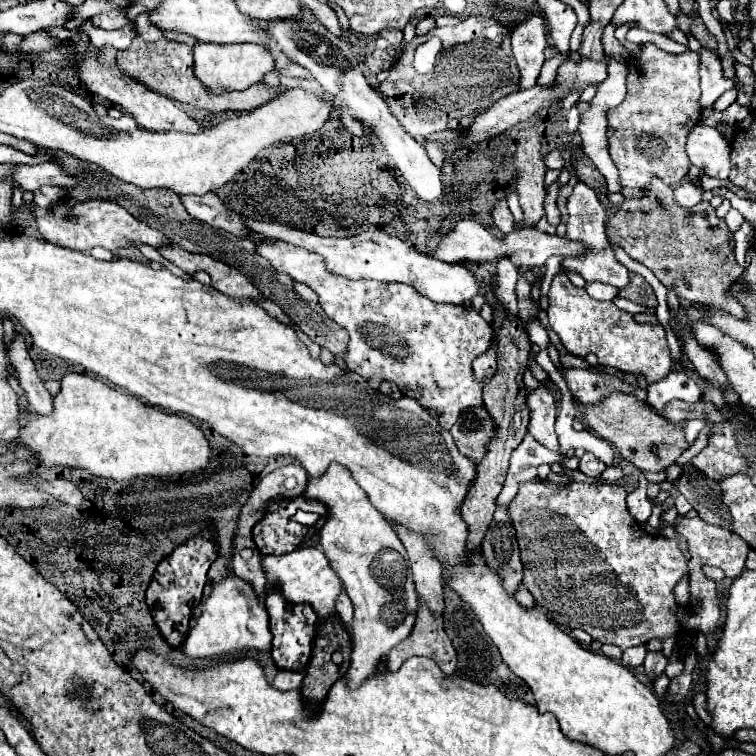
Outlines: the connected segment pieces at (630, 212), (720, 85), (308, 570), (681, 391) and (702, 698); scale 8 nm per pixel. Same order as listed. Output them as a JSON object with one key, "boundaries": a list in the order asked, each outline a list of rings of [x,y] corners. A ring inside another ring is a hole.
{"boundaries":[[[[654,180],[652,188],[646,190],[644,198],[638,198],[638,200],[626,198],[624,204],[608,218],[606,234],[620,248],[624,248],[630,258],[634,258],[636,262],[650,268],[666,288],[676,288],[676,292],[682,300],[692,302],[692,304],[710,306],[710,308],[720,308],[738,320],[748,320],[748,312],[744,310],[744,306],[740,302],[736,302],[732,296],[728,296],[728,292],[732,292],[732,288],[740,284],[740,276],[744,274],[744,270],[736,262],[734,250],[728,244],[730,232],[728,232],[726,222],[716,216],[714,208],[708,202],[700,202],[692,208],[678,206],[674,202],[672,192],[674,190],[670,186],[666,186],[660,180]]],[[[702,46],[698,54],[700,54],[700,78],[702,78],[702,108],[712,108],[712,104],[720,94],[734,88],[734,80],[724,76],[716,52]]],[[[312,546],[312,548],[294,550],[282,556],[264,556],[264,570],[268,574],[268,592],[278,588],[288,598],[288,602],[294,602],[294,604],[308,602],[314,608],[314,612],[320,616],[320,620],[322,618],[326,620],[328,616],[336,614],[334,602],[336,602],[336,596],[340,594],[340,578],[330,568],[330,562],[320,548]]],[[[666,376],[660,382],[648,384],[648,404],[660,412],[666,402],[673,399],[680,399],[687,402],[696,402],[701,397],[701,390],[698,384],[690,376]]],[[[697,692],[692,698],[692,704],[695,708],[697,715],[704,722],[705,725],[709,725],[712,718],[709,712],[706,710],[706,695],[704,692]]]]}

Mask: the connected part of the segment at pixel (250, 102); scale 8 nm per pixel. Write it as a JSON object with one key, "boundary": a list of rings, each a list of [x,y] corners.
{"boundary":[[[136,34],[130,48],[118,52],[118,68],[124,76],[130,76],[130,78],[142,82],[144,86],[148,86],[150,90],[156,90],[158,94],[164,94],[176,102],[184,102],[184,104],[190,104],[194,108],[208,110],[208,112],[226,112],[226,110],[250,112],[256,106],[262,106],[264,102],[270,102],[272,98],[276,98],[276,94],[280,94],[280,90],[282,90],[280,86],[270,88],[264,82],[258,82],[256,86],[250,86],[244,92],[226,92],[222,96],[212,94],[200,82],[196,82],[192,64],[194,64],[192,48],[186,44],[174,42],[174,40],[168,40],[166,36],[162,36],[156,42],[146,42],[142,36]]]}

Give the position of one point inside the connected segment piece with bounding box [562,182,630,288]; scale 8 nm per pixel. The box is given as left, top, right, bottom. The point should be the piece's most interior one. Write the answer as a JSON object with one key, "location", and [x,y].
{"location":[587,216]}

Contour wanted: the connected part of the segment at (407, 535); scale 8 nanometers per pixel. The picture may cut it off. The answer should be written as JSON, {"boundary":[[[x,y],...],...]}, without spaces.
{"boundary":[[[398,526],[396,532],[408,550],[416,590],[418,590],[422,602],[430,608],[432,614],[442,616],[444,614],[444,588],[442,588],[442,570],[440,570],[438,560],[432,558],[430,550],[424,546],[424,538],[420,534],[410,532],[402,526]]]}

